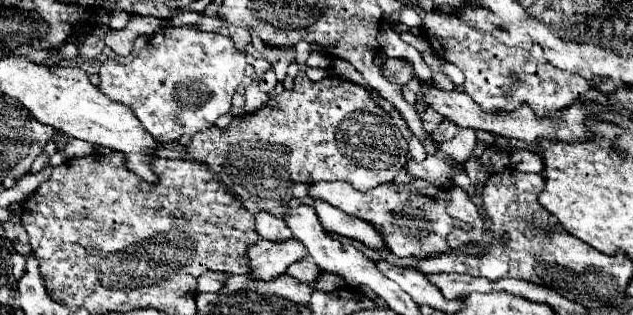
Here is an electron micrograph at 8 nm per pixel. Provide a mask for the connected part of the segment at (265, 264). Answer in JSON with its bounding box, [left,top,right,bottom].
[248,239,308,281]

